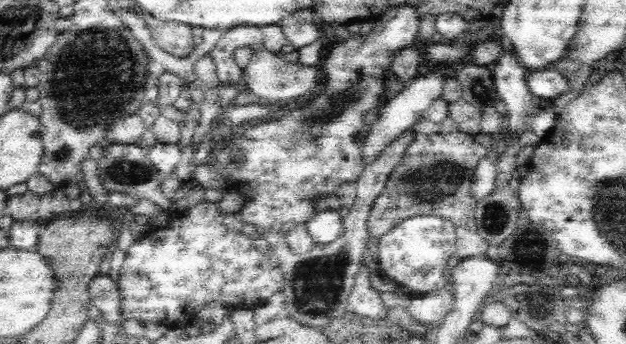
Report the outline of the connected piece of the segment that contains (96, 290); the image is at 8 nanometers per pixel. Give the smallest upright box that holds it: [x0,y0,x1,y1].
[89,274,121,327]

